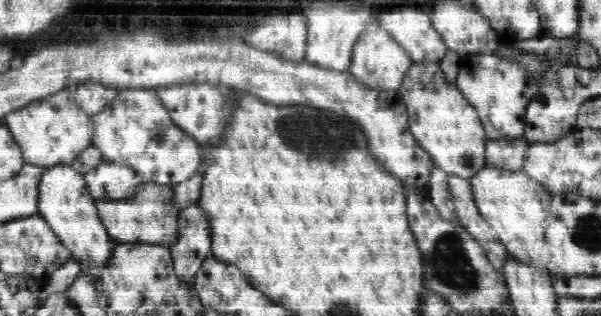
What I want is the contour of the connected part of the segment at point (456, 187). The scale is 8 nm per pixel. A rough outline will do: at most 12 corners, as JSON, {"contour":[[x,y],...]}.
{"contour":[[448,174],[458,220],[502,277],[507,250],[475,205],[469,179]]}

